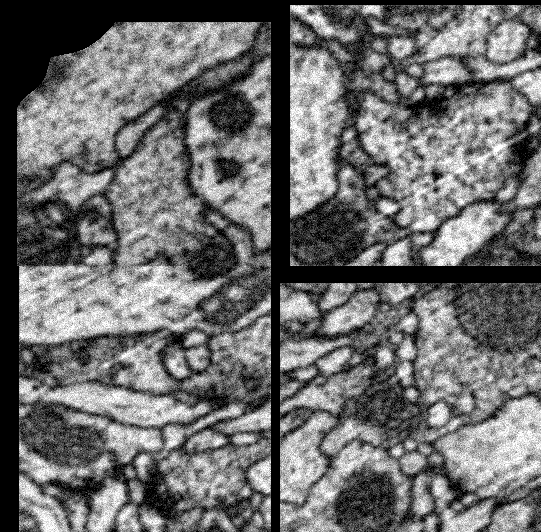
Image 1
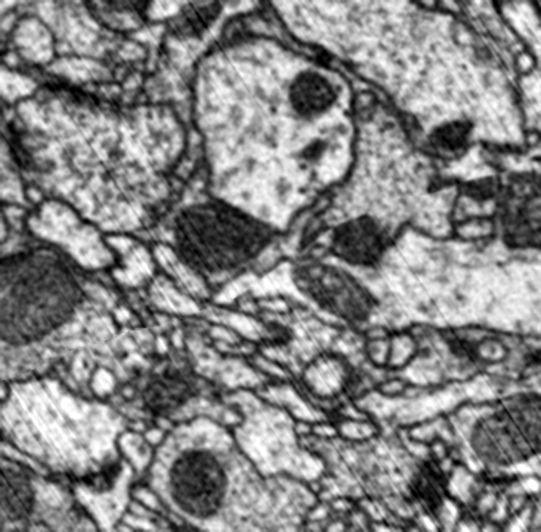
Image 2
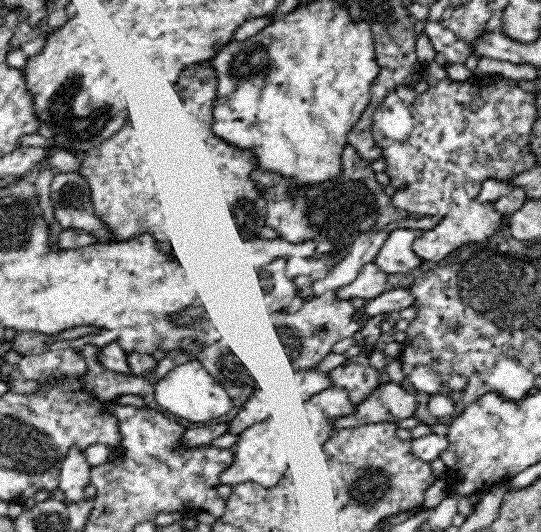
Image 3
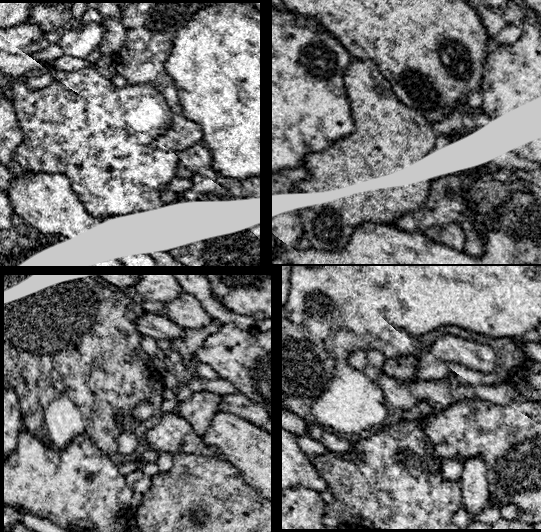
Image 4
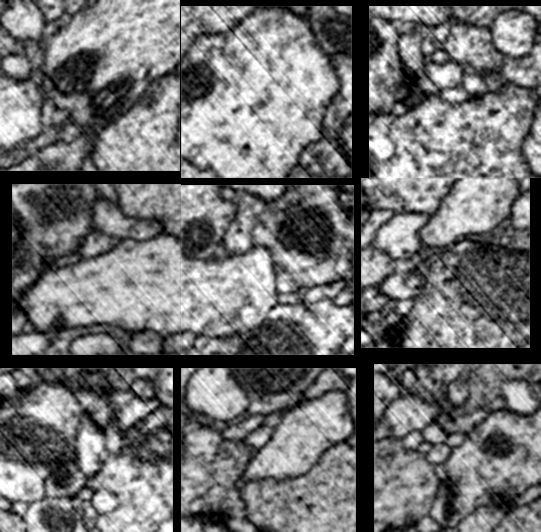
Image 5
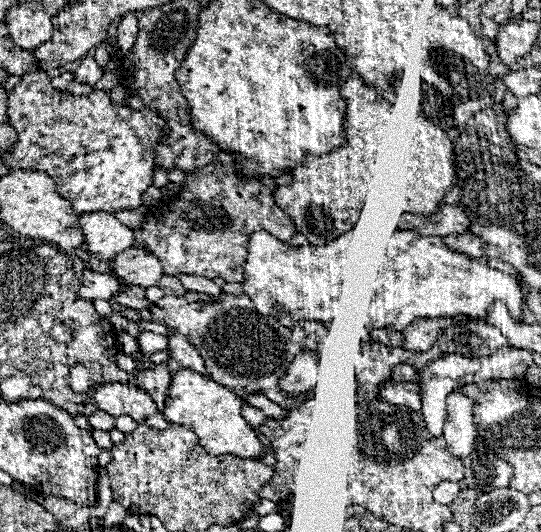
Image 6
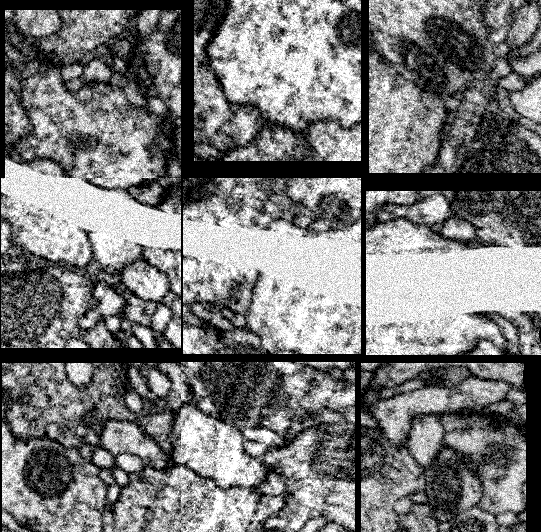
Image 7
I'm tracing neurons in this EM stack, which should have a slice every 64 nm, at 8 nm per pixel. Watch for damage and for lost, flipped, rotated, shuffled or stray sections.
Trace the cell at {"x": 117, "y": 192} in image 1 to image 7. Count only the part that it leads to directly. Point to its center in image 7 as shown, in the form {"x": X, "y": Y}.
{"x": 400, "y": 141}

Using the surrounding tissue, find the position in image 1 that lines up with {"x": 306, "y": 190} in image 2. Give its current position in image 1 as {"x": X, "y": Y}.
{"x": 234, "y": 206}

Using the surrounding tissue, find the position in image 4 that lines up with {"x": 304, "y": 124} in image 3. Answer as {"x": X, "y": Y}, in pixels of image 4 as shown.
{"x": 249, "y": 127}

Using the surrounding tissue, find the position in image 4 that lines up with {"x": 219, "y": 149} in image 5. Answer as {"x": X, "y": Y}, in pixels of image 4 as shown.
{"x": 298, "y": 127}

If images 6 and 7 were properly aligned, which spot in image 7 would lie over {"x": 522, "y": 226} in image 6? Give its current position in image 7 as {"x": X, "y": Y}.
{"x": 513, "y": 208}

